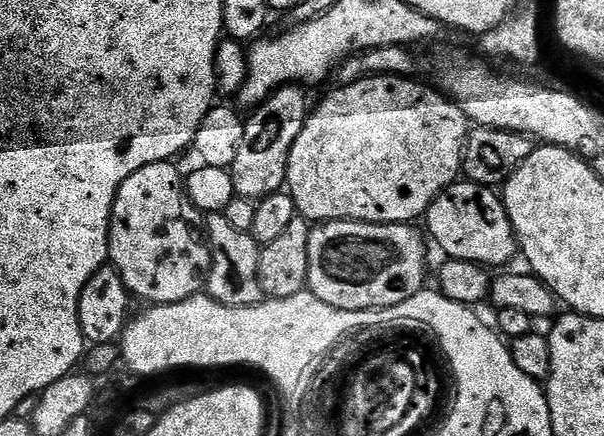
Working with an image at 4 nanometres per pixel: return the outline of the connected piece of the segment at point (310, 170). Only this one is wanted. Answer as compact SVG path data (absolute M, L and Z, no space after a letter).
M384 75L381 77L366 77L357 83L339 85L307 114L307 122L301 127L301 135L297 135L297 143L289 151L287 164L286 192L290 193L293 203L299 209L299 216L307 218L312 223L325 221L368 221L370 225L401 225L415 223L426 214L427 209L441 195L460 180L463 173L463 153L467 150L467 134L469 122L463 109L456 101L452 101L446 92L438 88L430 89L427 85L418 85L418 80Z

